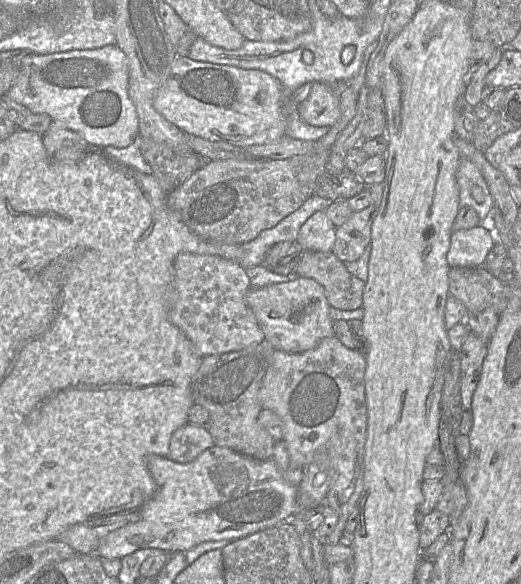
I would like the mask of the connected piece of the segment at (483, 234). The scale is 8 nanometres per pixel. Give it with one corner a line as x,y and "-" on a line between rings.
480,225
471,229
454,231
447,262
450,267
484,266
495,243
495,234

